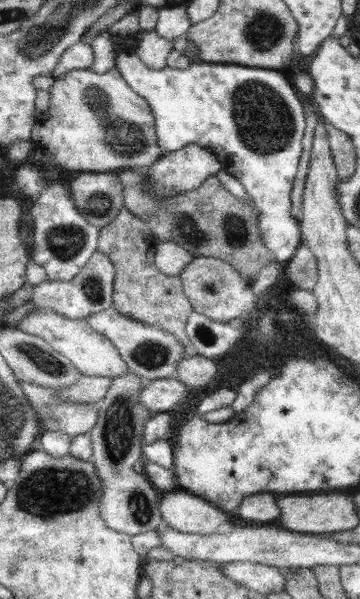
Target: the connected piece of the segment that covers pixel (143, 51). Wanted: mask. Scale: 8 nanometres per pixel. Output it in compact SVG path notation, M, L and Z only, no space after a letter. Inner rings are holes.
M144 30L133 37L133 48L145 66L160 70L167 66L166 59L173 51L173 41L160 36L155 30Z

